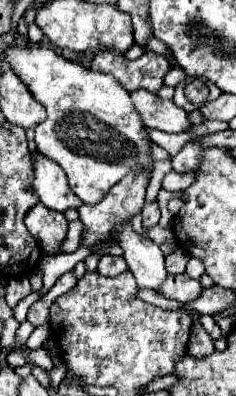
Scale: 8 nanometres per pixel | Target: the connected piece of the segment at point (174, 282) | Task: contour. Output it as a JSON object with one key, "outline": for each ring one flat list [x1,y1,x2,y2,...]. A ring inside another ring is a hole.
{"outline":[[186,273,180,275,170,275,162,287,162,295,168,299,176,299,182,303,190,303,194,299,198,299,198,295,202,293,202,285,198,279,190,279]]}

